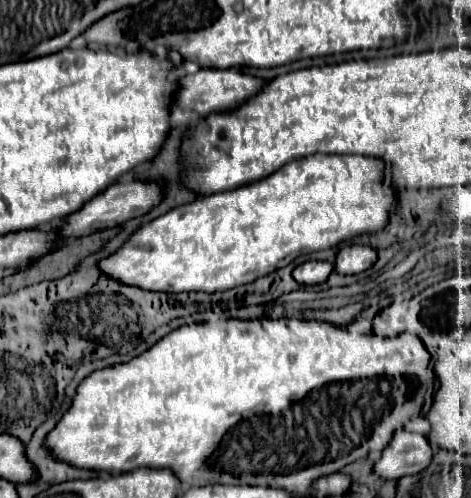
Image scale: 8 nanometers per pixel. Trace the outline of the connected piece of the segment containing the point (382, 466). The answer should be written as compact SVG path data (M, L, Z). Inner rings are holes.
M394 432L382 456L374 462L372 470L384 480L398 480L406 474L418 474L432 462L432 448L424 434Z

